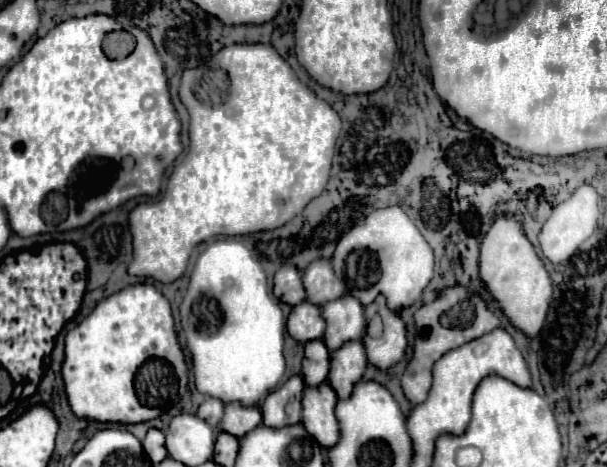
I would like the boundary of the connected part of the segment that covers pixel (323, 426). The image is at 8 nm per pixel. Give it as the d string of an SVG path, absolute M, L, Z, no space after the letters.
M327 381L317 387L305 389L301 423L325 449L331 449L339 443L339 421L333 413L335 403L337 393Z

